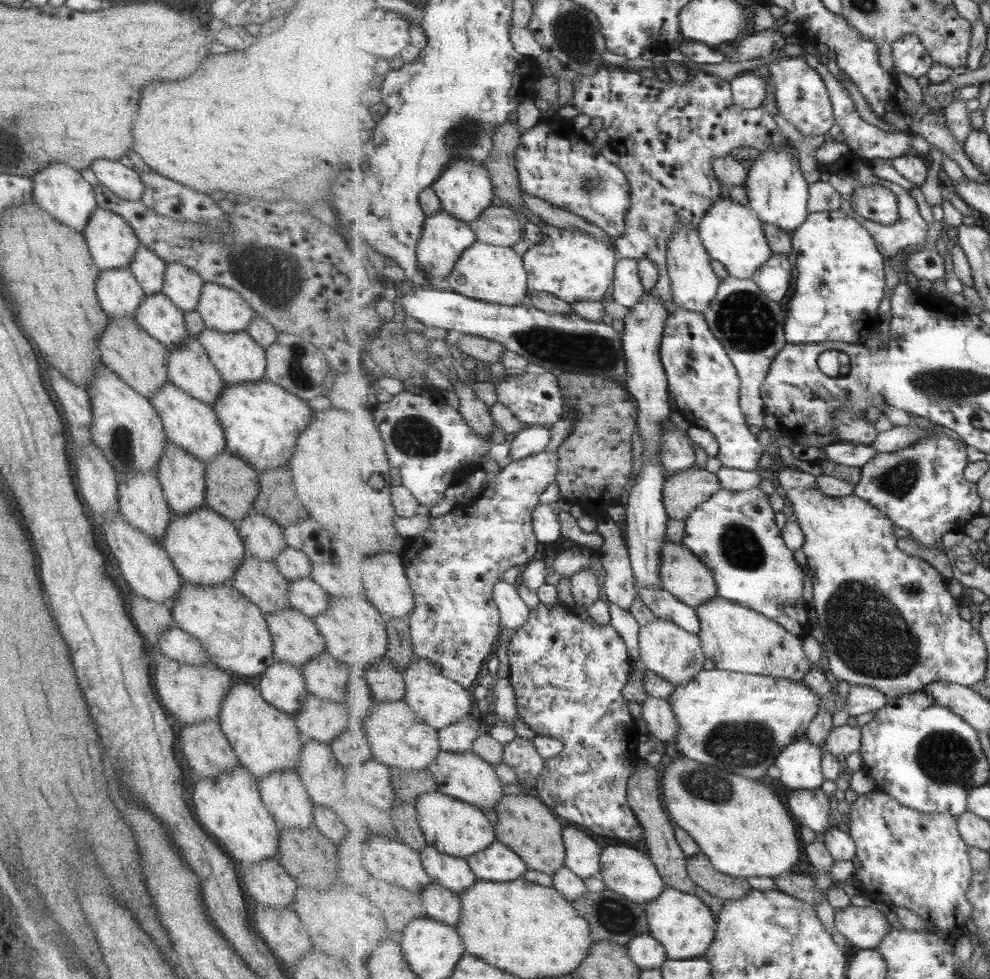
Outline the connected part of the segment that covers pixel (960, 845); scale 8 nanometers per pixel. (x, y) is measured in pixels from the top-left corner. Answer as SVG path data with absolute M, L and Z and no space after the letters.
M875 790L867 795L859 795L851 804L848 816L850 835L857 843L857 858L860 866L853 877L859 879L863 896L876 896L881 902L889 902L899 908L907 908L923 919L929 933L939 935L947 944L954 942L967 933L966 926L972 918L973 903L967 892L973 878L973 864L969 856L969 845L963 840L958 829L958 817L949 812L921 812L901 804L889 793Z

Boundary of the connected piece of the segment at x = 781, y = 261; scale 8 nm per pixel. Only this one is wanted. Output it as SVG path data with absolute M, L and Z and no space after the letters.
M773 254L752 279L771 300L781 302L791 288L791 278L793 278L793 268L789 264L788 256Z

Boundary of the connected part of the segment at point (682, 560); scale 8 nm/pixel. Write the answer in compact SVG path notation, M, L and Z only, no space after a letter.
M666 539L659 570L662 572L662 590L671 592L693 608L718 596L712 570L681 543Z

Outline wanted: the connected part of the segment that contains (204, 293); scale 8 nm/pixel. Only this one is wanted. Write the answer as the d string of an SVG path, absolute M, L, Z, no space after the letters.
M202 282L195 312L206 328L219 332L241 332L257 316L241 295L213 282Z

